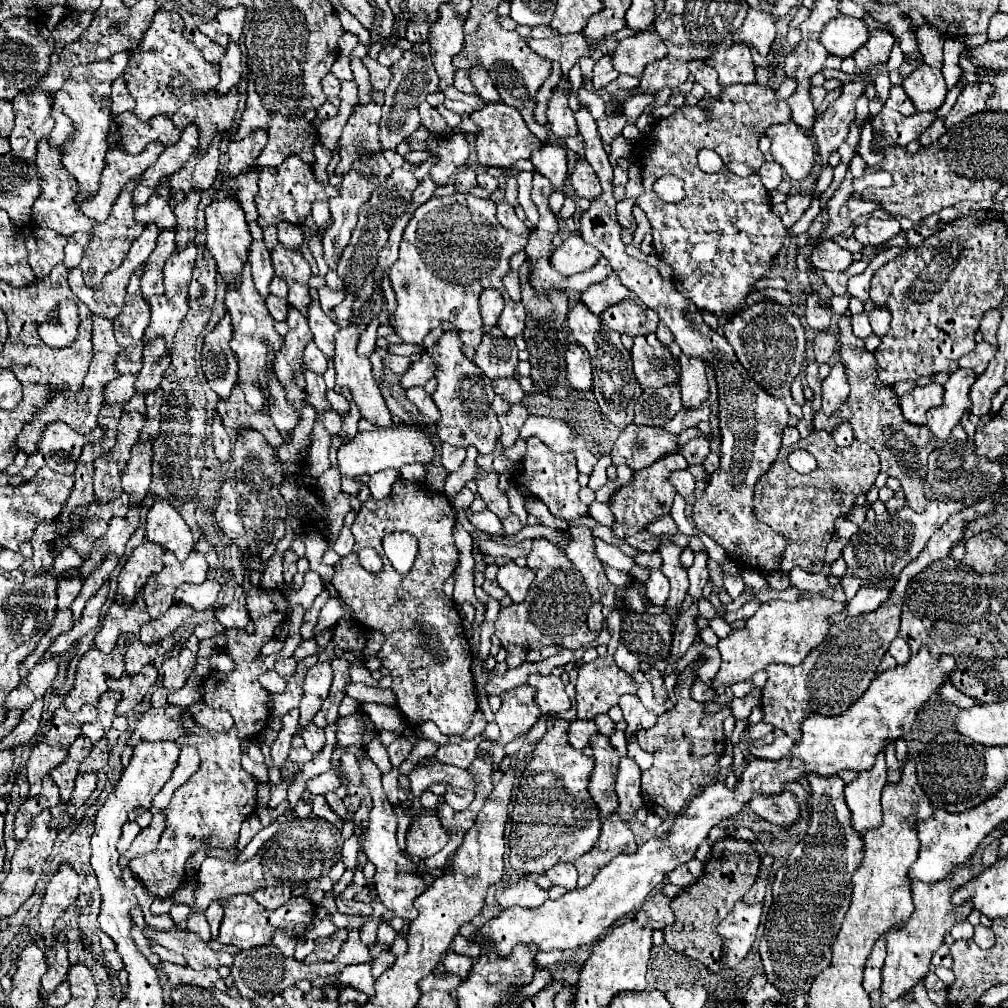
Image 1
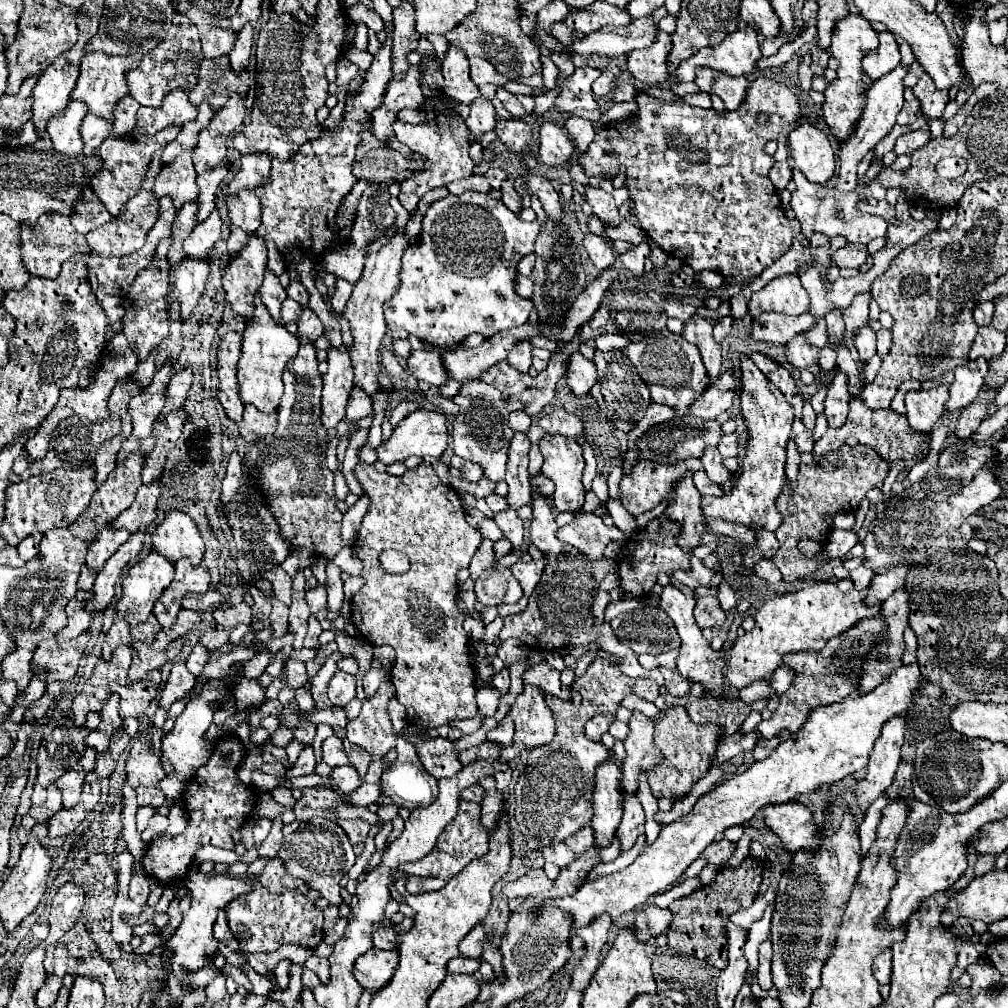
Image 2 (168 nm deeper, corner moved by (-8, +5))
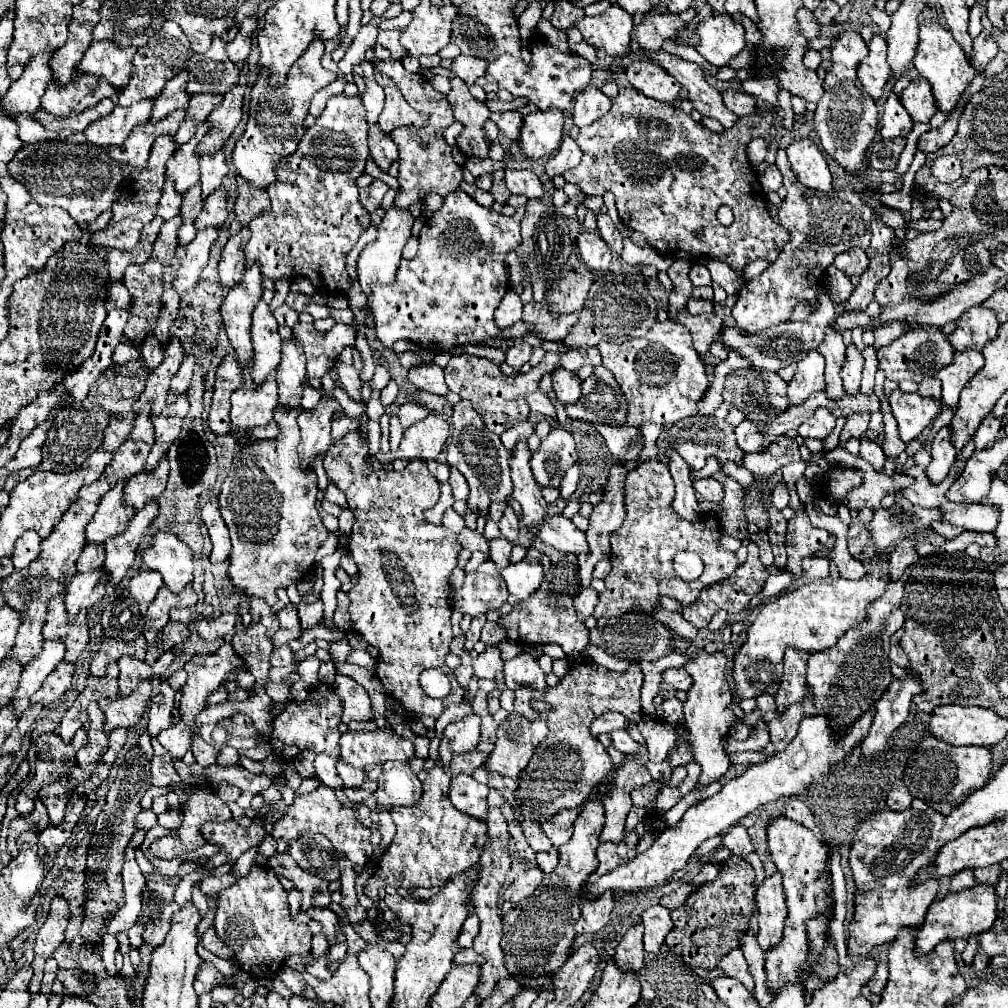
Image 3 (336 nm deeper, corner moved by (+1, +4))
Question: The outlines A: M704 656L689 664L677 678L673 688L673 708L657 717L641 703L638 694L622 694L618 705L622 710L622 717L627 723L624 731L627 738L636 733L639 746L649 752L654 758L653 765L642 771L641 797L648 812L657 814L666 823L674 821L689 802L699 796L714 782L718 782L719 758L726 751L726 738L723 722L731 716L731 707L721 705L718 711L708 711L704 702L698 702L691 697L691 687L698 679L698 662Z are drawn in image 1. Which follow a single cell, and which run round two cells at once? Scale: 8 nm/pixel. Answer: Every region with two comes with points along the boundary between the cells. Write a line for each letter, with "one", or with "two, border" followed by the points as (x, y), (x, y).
A: two, border (657, 717), (650, 727), (635, 732)

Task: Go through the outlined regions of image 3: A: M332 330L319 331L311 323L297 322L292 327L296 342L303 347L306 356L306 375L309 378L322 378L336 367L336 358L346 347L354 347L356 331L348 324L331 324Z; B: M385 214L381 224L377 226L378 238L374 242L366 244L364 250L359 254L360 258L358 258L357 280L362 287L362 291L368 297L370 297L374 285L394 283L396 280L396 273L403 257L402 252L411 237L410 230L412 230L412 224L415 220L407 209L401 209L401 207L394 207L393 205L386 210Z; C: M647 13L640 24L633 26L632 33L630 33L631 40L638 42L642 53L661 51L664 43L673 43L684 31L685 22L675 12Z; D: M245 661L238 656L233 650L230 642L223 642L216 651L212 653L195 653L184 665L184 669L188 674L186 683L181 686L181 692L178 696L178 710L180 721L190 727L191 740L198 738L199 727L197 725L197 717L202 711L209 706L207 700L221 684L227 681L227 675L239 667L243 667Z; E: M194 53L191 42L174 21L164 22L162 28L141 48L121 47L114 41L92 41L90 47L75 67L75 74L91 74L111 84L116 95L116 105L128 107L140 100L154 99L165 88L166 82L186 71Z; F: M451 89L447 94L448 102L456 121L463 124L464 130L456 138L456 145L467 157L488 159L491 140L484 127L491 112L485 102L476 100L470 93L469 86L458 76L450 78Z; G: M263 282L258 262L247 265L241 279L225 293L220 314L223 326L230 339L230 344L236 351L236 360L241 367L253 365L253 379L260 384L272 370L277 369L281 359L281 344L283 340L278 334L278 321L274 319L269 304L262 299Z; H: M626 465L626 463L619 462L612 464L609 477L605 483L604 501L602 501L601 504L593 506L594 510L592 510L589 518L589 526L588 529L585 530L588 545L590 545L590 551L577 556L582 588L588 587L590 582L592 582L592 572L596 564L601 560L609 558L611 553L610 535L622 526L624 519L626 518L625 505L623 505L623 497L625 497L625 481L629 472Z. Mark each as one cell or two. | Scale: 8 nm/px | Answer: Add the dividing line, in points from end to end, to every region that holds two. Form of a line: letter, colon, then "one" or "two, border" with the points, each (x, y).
A: one
B: one
C: one
D: one
E: two, border (137, 48), (131, 60), (131, 75), (127, 83), (117, 91)
F: one
G: two, border (261, 298), (255, 305), (250, 317), (250, 338), (253, 351), (252, 363)
H: one

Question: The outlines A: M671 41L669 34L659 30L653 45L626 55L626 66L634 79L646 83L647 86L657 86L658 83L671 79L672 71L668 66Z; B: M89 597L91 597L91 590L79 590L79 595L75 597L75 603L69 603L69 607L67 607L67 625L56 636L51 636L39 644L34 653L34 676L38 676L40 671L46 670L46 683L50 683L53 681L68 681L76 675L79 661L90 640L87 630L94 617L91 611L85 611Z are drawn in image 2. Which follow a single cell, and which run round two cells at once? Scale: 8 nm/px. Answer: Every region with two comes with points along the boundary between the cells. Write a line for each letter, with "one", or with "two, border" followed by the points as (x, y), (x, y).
A: one
B: two, border (86, 631), (84, 630), (68, 640), (59, 641), (56, 636)

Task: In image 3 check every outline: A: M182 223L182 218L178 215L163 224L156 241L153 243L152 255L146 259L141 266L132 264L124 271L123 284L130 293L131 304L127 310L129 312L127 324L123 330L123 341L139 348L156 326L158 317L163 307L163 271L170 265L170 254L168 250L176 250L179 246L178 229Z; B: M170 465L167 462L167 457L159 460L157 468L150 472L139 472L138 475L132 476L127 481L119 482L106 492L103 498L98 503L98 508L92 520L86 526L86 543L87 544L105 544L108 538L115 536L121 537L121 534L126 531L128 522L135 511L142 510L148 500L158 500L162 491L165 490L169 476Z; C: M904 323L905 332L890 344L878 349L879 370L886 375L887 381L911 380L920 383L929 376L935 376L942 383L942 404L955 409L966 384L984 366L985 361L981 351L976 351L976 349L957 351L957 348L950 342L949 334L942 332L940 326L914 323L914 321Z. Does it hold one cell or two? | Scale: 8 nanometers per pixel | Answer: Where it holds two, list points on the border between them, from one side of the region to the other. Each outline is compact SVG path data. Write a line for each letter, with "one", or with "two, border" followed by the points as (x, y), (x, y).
A: one
B: two, border (125, 481), (122, 491), (123, 503), (133, 512)
C: two, border (956, 350), (953, 359), (940, 368), (935, 375)

